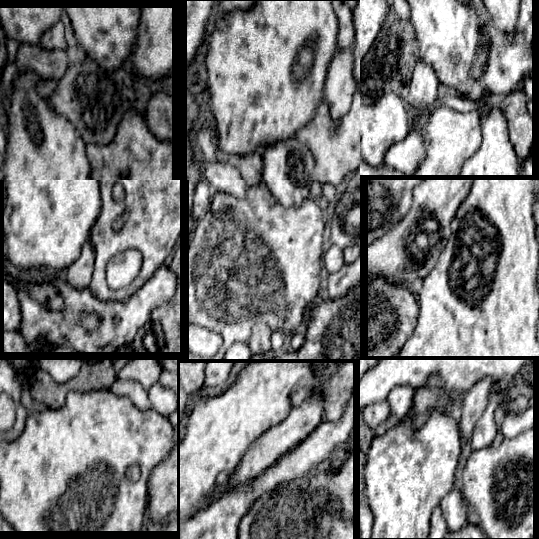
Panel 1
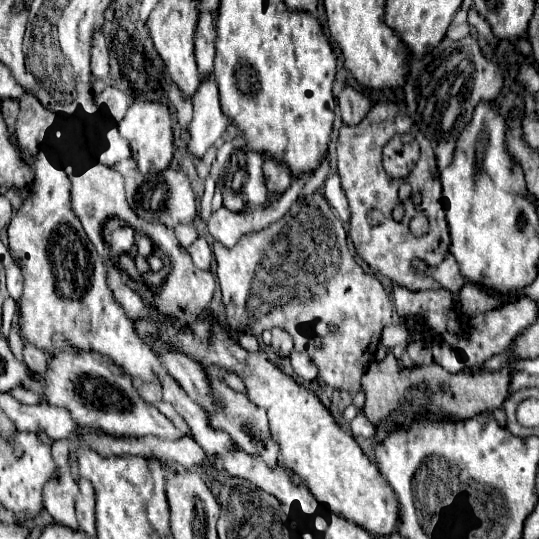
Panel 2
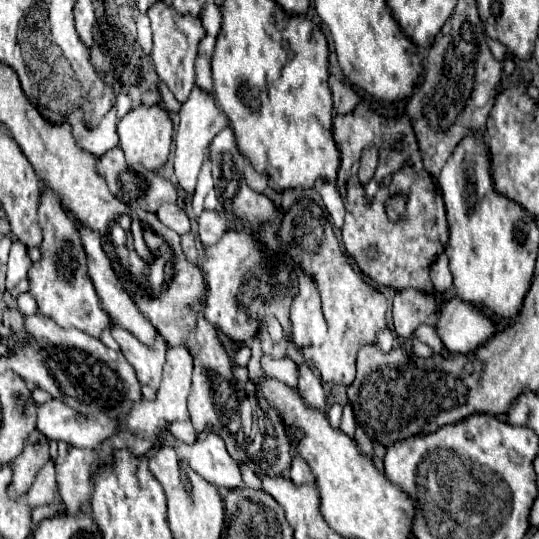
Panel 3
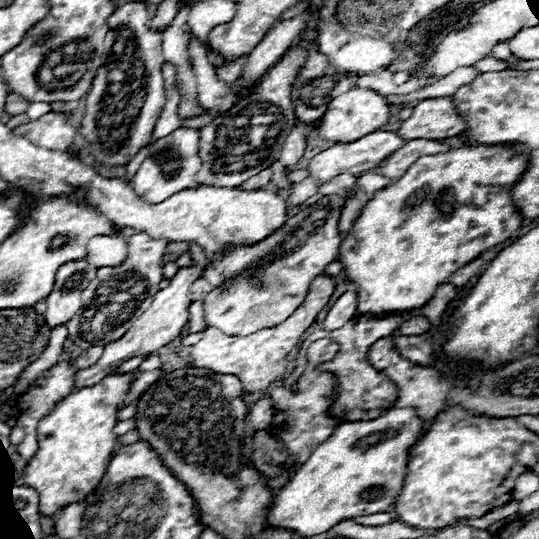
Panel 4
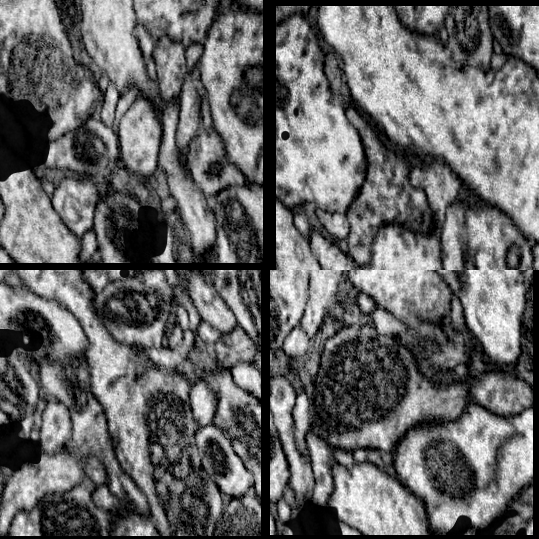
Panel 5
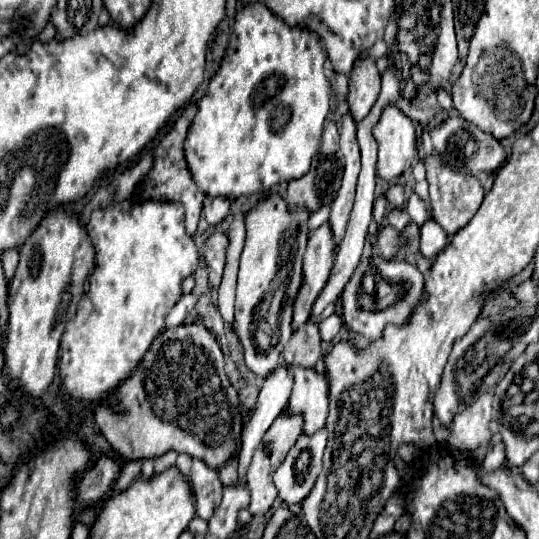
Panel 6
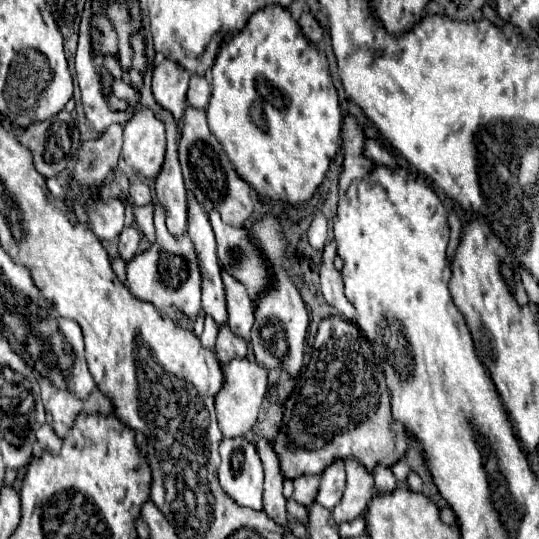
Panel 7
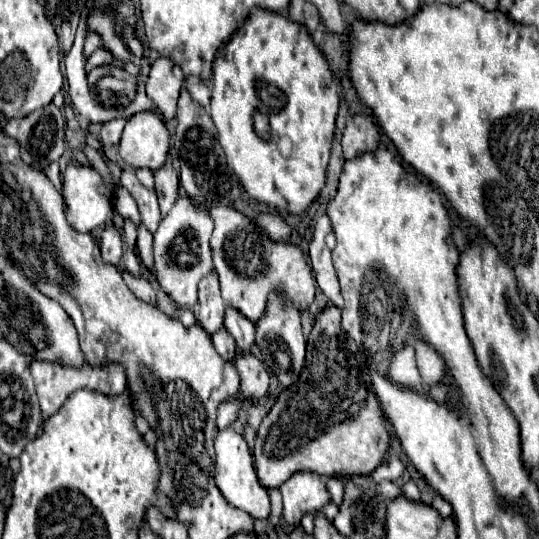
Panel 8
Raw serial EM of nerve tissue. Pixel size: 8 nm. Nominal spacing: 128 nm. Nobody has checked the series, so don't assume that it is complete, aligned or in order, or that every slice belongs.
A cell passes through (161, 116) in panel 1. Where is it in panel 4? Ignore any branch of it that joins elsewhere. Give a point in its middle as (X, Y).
(462, 276)

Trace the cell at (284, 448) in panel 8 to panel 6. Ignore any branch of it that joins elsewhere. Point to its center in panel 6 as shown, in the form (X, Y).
(178, 399)

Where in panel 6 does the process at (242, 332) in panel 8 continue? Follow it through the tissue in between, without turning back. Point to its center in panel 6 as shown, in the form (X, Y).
(317, 262)

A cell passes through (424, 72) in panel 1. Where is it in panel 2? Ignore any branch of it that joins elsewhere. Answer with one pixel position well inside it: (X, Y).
(100, 51)

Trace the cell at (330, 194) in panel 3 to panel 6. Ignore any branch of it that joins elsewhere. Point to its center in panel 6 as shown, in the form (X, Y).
(216, 208)

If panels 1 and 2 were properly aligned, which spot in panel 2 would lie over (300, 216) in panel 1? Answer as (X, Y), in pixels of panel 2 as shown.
(247, 216)

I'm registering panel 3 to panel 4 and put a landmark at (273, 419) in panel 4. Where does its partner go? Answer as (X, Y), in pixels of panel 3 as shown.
(412, 314)

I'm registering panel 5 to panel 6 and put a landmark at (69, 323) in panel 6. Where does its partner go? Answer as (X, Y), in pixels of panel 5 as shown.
(462, 319)

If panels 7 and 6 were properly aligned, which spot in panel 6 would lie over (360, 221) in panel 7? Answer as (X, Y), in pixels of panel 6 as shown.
(178, 221)

